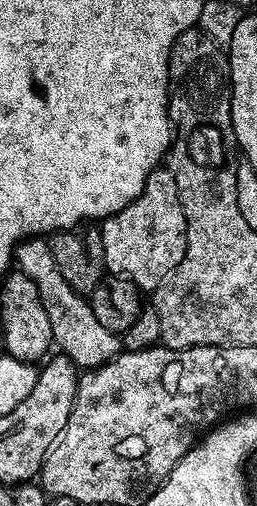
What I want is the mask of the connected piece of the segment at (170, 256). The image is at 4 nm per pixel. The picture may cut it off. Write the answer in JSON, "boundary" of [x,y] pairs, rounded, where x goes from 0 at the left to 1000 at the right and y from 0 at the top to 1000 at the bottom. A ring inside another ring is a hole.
{"boundary":[[[626,326],[591,338],[556,366],[556,381],[510,405],[428,425],[389,451],[412,538],[471,543],[529,567],[607,571],[712,516],[720,498],[720,423],[654,328]]]}

